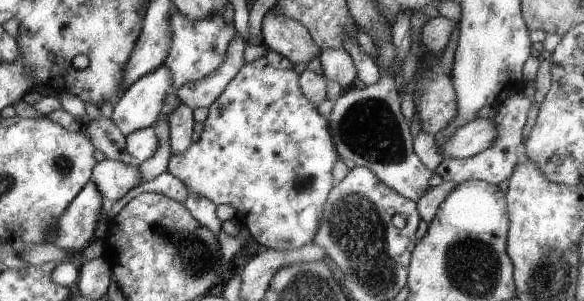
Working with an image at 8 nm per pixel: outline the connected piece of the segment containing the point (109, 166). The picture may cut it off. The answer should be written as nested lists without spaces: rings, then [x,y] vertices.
[[[106,158],[94,164],[90,179],[99,189],[102,198],[114,203],[131,188],[139,185],[142,176],[135,162],[124,163]]]

